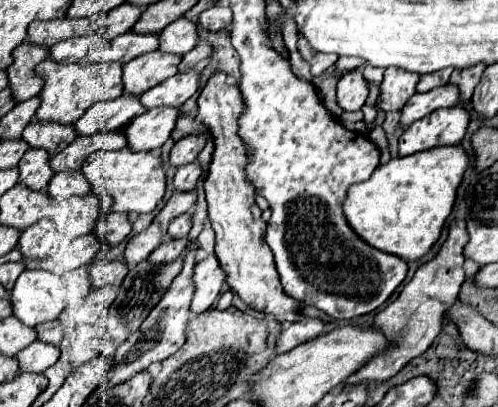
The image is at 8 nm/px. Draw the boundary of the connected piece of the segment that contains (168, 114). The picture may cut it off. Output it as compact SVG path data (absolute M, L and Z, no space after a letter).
M157 108L157 110L147 110L145 114L133 118L133 122L125 128L127 136L127 146L135 152L141 150L157 150L161 148L167 138L171 136L177 118L179 118L179 108Z

